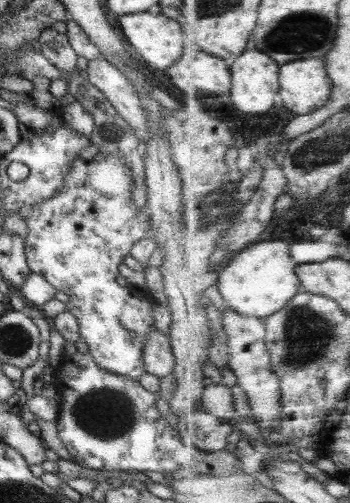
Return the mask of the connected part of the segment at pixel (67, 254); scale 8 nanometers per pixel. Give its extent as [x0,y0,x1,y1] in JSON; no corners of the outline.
[24,141,157,381]

